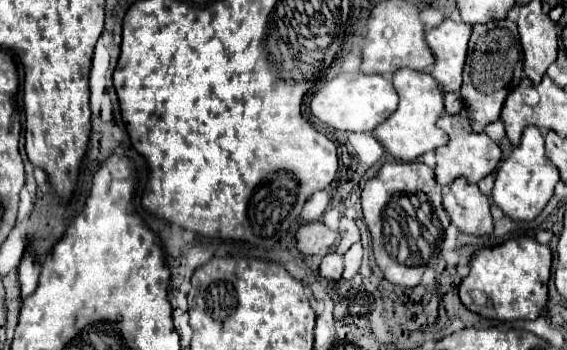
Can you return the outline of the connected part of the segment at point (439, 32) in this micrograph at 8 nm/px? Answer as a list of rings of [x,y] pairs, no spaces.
[[[445,19],[439,27],[427,31],[425,39],[435,55],[431,75],[437,79],[443,93],[459,91],[461,73],[467,59],[467,43],[471,37],[471,25],[463,21]]]

